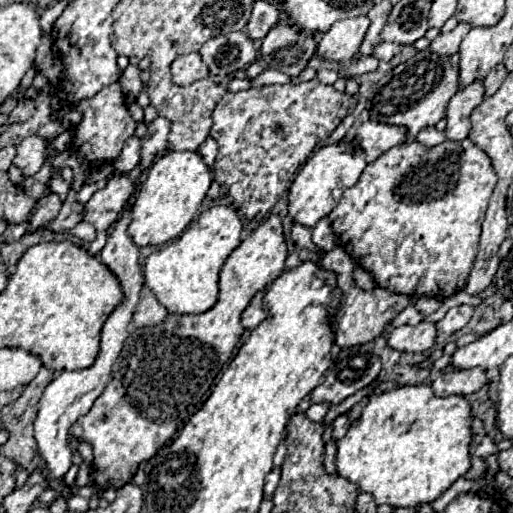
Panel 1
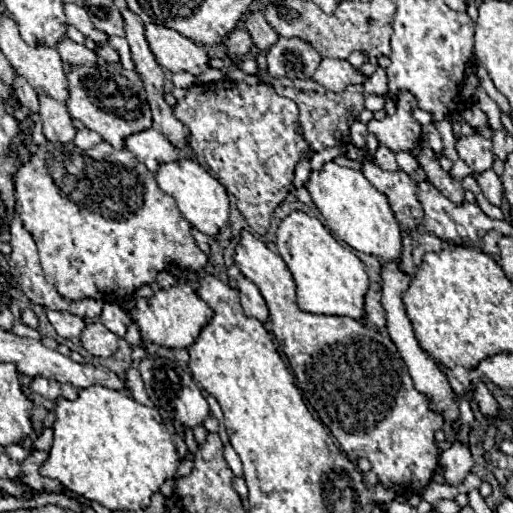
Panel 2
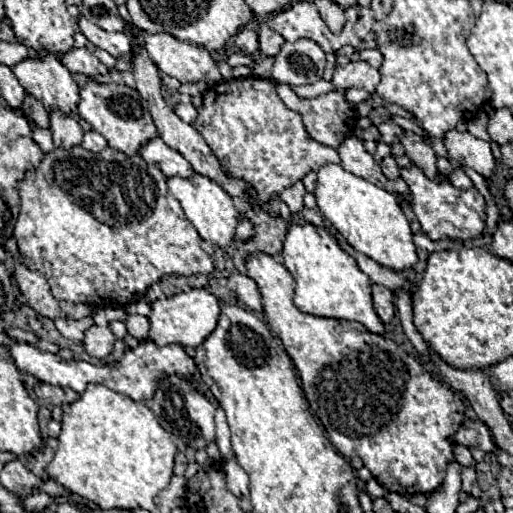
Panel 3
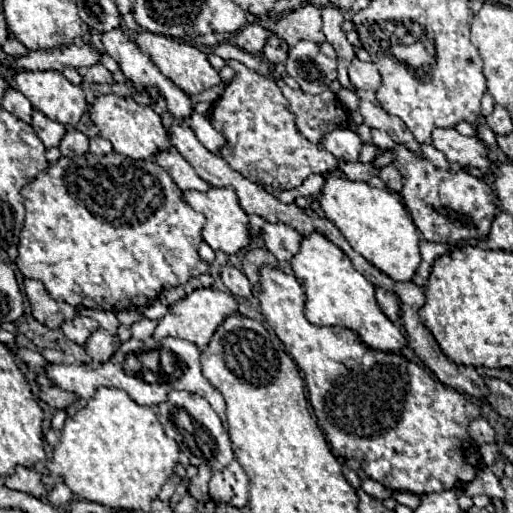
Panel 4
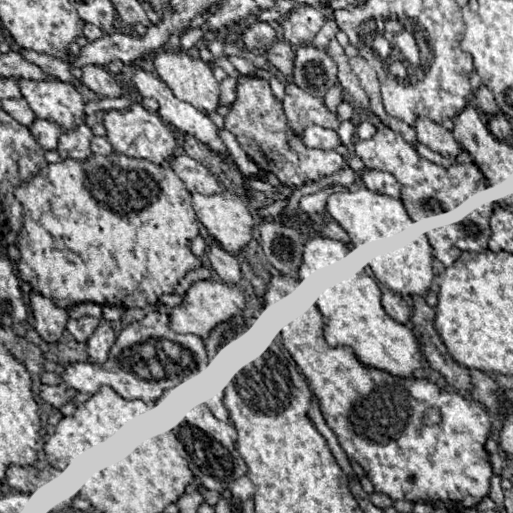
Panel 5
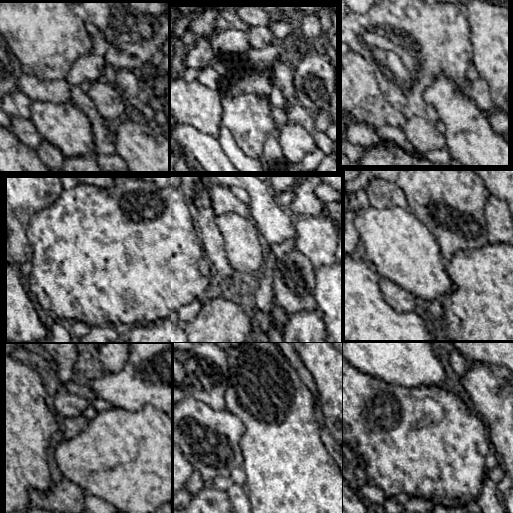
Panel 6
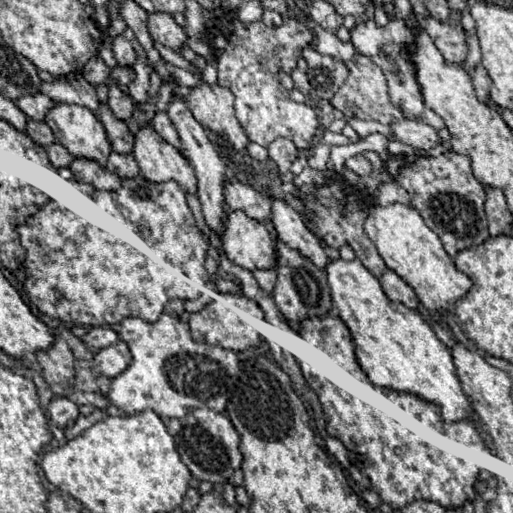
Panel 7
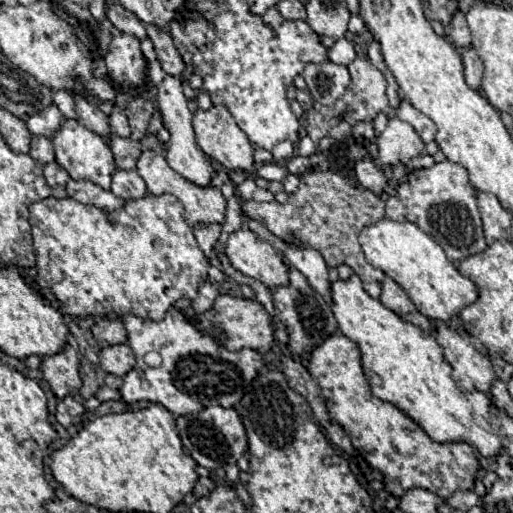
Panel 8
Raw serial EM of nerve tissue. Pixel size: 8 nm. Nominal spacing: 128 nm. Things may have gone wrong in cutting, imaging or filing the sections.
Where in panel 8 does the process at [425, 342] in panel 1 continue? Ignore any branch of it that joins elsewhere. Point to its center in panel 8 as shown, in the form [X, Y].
[118, 359]

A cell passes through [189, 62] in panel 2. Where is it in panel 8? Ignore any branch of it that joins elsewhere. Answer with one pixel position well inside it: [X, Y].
[220, 138]

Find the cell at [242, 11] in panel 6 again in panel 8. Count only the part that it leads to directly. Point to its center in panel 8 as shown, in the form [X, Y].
[291, 8]

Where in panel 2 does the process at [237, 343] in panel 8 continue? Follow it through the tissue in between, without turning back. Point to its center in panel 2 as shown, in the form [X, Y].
[172, 319]

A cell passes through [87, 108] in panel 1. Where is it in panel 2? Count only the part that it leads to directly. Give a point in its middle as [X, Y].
[400, 132]

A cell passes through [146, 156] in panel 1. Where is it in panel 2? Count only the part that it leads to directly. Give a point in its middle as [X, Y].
[359, 132]

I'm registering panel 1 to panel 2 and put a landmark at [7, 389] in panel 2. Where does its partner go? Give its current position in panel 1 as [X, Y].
[505, 389]

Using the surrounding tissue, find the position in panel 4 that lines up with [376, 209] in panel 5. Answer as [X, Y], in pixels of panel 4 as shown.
[380, 214]

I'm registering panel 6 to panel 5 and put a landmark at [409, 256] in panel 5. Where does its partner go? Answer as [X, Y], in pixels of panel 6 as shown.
[407, 249]

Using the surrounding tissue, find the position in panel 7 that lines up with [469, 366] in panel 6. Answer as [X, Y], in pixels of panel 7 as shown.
[471, 363]

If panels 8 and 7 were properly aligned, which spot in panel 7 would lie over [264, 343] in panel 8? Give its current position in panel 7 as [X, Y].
[262, 347]

